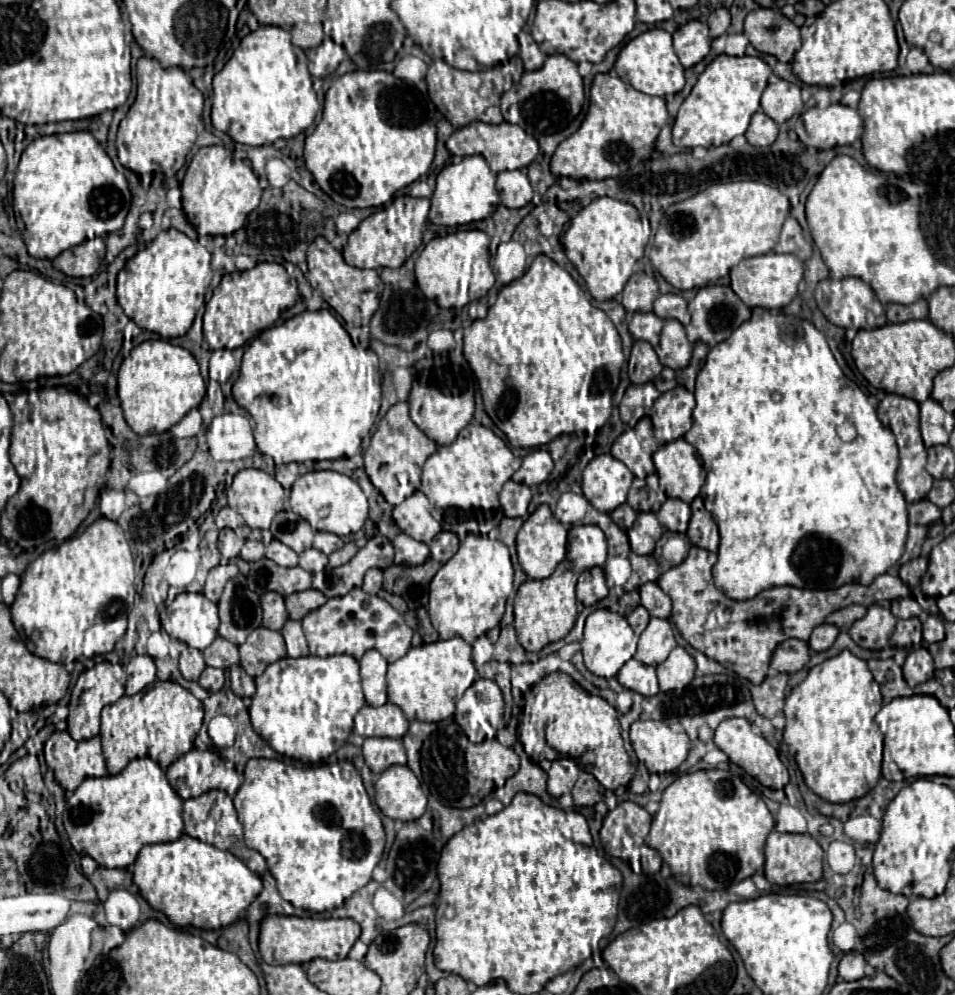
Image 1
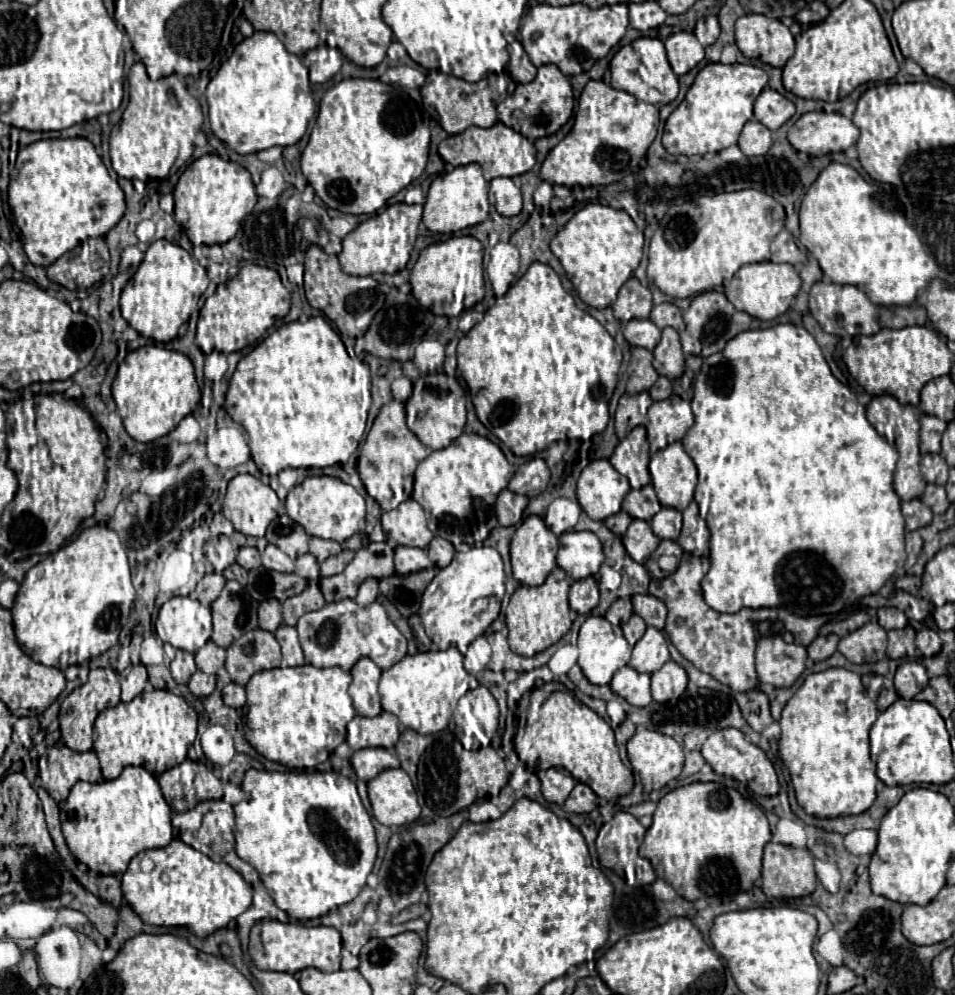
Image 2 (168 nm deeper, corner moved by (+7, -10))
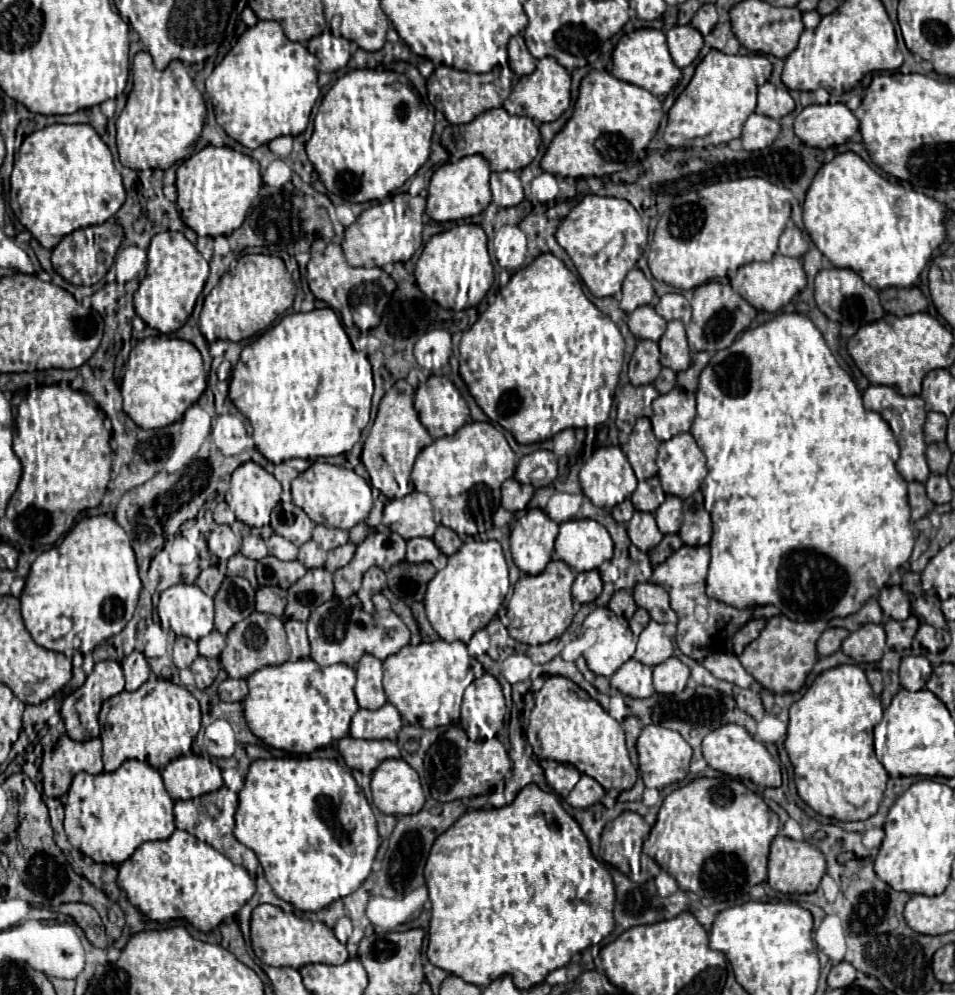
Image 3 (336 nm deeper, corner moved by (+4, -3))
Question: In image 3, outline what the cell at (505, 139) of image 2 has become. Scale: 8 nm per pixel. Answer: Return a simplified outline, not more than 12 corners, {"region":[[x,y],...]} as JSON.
{"region":[[504,108],[446,126],[456,160],[480,154],[490,170],[518,172],[536,158],[540,132]]}

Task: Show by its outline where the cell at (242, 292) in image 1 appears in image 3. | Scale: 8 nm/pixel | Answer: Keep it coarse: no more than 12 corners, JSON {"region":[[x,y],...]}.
{"region":[[246,254],[204,299],[200,332],[240,342],[294,302],[274,256]]}

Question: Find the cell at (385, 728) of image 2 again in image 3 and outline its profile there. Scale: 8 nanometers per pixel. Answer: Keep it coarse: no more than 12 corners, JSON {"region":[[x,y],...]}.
{"region":[[392,704],[360,708],[352,716],[352,738],[396,740],[402,716]]}

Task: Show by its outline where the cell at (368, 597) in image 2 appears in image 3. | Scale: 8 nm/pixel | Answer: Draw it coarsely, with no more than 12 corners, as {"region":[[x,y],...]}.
{"region":[[380,568],[364,574],[358,598],[366,612],[374,612],[372,596],[386,584],[386,574]]}

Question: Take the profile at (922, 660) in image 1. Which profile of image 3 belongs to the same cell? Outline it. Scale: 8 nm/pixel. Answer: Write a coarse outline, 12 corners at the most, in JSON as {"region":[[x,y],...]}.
{"region":[[924,656],[900,662],[900,684],[922,690],[932,666]]}

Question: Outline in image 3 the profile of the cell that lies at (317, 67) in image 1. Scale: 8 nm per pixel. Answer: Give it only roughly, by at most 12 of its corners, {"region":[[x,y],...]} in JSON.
{"region":[[324,30],[308,42],[318,72],[336,72],[350,60],[350,42]]}

